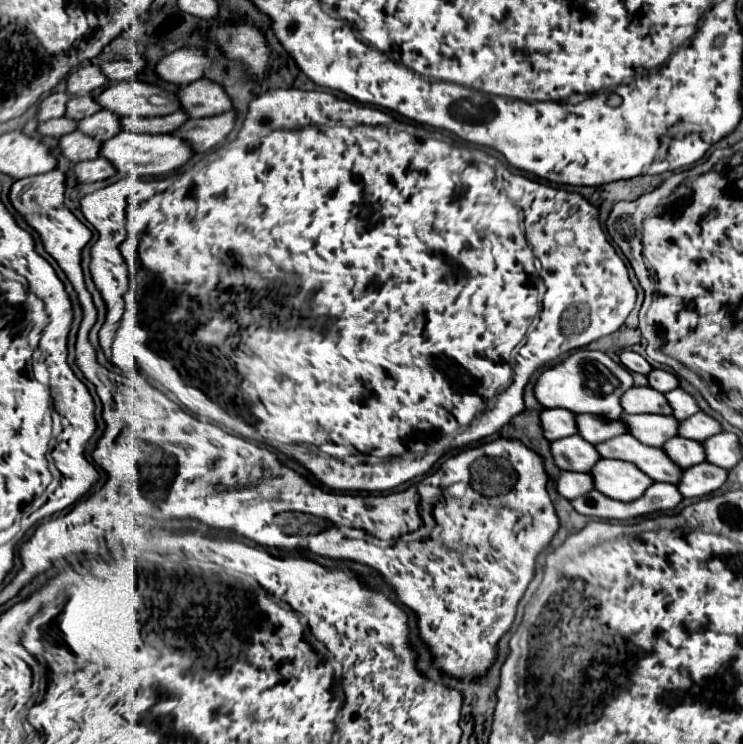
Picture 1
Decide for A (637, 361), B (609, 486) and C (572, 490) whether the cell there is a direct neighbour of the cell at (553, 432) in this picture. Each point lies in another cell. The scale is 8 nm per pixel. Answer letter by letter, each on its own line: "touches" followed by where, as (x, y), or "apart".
A: apart
B: apart
C: apart

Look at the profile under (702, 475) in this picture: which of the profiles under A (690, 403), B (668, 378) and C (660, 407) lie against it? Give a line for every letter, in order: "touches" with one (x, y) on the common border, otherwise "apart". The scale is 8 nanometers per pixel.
A: apart
B: apart
C: apart

